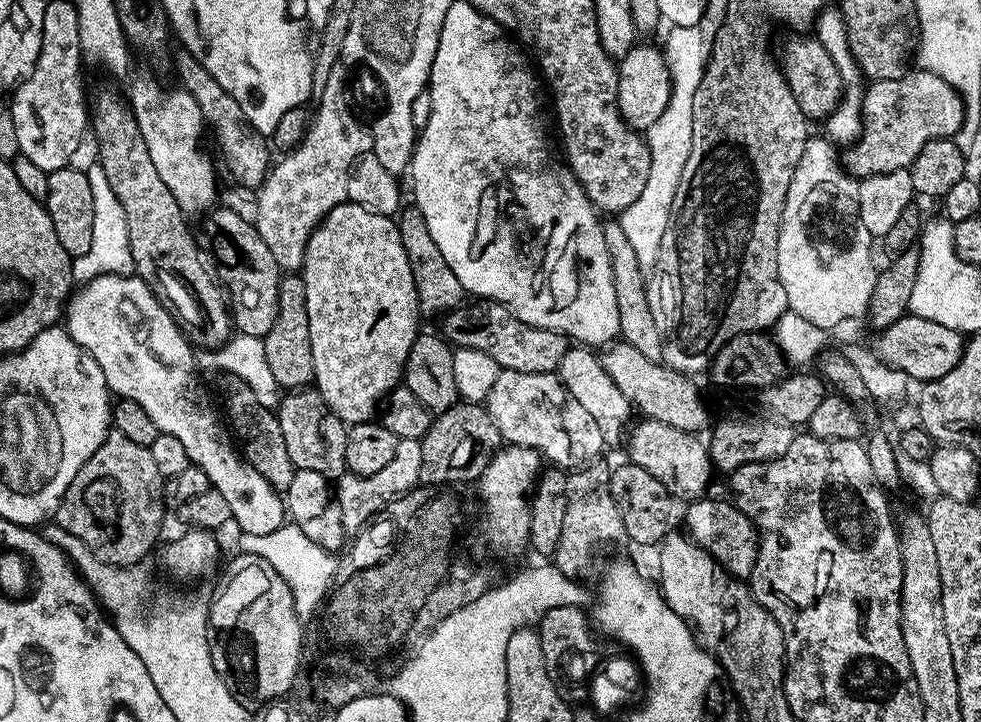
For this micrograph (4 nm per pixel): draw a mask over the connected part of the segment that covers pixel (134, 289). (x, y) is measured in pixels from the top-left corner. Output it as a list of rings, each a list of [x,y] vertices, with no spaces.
[[[109,274],[93,276],[91,280],[81,283],[69,295],[66,305],[66,327],[68,337],[79,348],[84,349],[90,358],[94,358],[94,362],[98,362],[108,383],[109,393],[115,394],[121,400],[138,402],[138,406],[142,406],[142,410],[150,414],[154,426],[158,426],[163,435],[178,438],[178,442],[186,446],[189,461],[204,471],[209,485],[216,488],[218,494],[226,497],[232,520],[240,532],[274,534],[274,530],[284,527],[286,504],[281,493],[272,488],[270,482],[266,482],[266,478],[262,478],[262,474],[254,470],[254,466],[244,461],[229,429],[222,423],[217,405],[214,400],[212,405],[207,390],[200,385],[201,373],[198,371],[193,345],[180,331],[176,317],[160,303],[158,297],[152,293],[152,287],[145,280],[135,274],[131,276]]]

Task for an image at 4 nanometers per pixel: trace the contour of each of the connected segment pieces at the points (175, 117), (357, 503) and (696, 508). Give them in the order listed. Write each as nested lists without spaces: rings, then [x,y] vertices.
[[[140,76],[126,91],[131,108],[146,144],[147,154],[162,182],[174,195],[186,216],[209,211],[215,205],[216,172],[207,154],[200,148],[205,121],[198,102],[185,88],[163,88],[152,76]]]
[[[400,440],[398,451],[394,458],[378,470],[378,474],[369,476],[354,476],[345,474],[335,481],[334,491],[336,501],[342,510],[342,522],[345,533],[356,534],[365,527],[381,510],[388,507],[392,501],[405,496],[411,488],[420,484],[420,471],[422,470],[422,446],[418,440]]]
[[[708,499],[693,500],[687,505],[688,513],[684,516],[685,526],[683,525],[687,535],[695,544],[705,548],[733,576],[751,577],[760,549],[756,525],[750,518],[746,518],[746,514],[740,512],[735,503],[729,502],[727,499],[725,499],[726,501]]]

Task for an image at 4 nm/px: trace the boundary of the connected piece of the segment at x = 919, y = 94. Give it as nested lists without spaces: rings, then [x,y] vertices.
[[[909,70],[902,78],[886,78],[873,80],[864,89],[862,101],[864,110],[864,131],[860,133],[855,144],[849,144],[843,149],[842,164],[853,177],[863,178],[874,174],[890,174],[894,170],[911,169],[918,150],[926,146],[926,142],[941,138],[955,137],[964,125],[964,100],[938,74],[923,70]]]

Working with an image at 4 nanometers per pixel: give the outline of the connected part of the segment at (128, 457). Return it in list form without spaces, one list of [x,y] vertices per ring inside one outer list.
[[[112,430],[90,454],[90,458],[74,474],[74,482],[66,490],[62,502],[58,506],[54,520],[65,529],[67,535],[81,540],[84,545],[104,564],[116,564],[119,568],[131,568],[141,563],[140,559],[151,550],[160,536],[160,523],[164,520],[164,482],[166,477],[154,463],[151,448],[138,446],[138,442],[130,442],[126,434]]]

